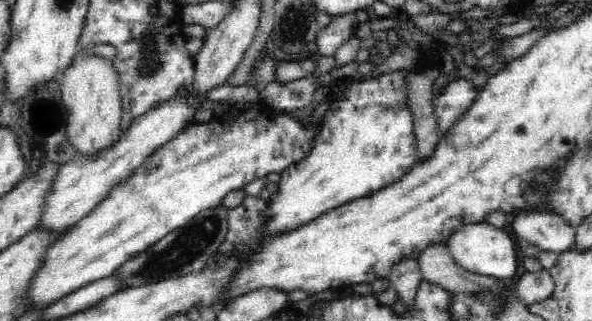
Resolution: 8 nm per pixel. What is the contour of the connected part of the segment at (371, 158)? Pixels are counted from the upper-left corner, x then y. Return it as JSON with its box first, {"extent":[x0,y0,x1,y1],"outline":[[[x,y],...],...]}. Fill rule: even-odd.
{"extent":[259,20,449,244],"outline":[[[411,20],[398,26],[399,40],[415,51],[415,64],[410,69],[399,68],[364,81],[349,78],[351,90],[336,105],[328,106],[318,118],[321,128],[313,140],[312,150],[299,163],[293,163],[283,172],[278,191],[269,200],[263,213],[263,228],[259,230],[259,244],[275,234],[284,234],[300,228],[325,212],[349,204],[352,200],[375,194],[395,184],[419,162],[416,138],[413,135],[413,115],[409,108],[406,72],[421,70],[427,74],[440,72],[439,68],[449,47],[445,41],[433,42]]]}

